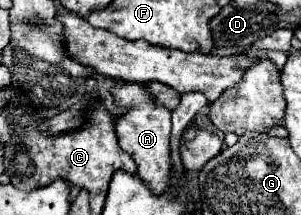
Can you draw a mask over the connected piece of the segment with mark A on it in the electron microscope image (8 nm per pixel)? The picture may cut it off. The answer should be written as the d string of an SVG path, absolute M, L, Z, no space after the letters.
M128 82L128 84L122 84L120 88L114 88L114 98L116 98L118 106L130 108L130 112L116 118L116 134L120 140L120 148L134 158L134 162L138 166L138 176L142 176L142 180L146 180L146 184L150 184L150 190L158 192L158 196L162 196L162 192L166 192L166 184L170 184L170 176L172 176L170 110L164 106L156 106L150 92L142 84L136 84L136 82Z

